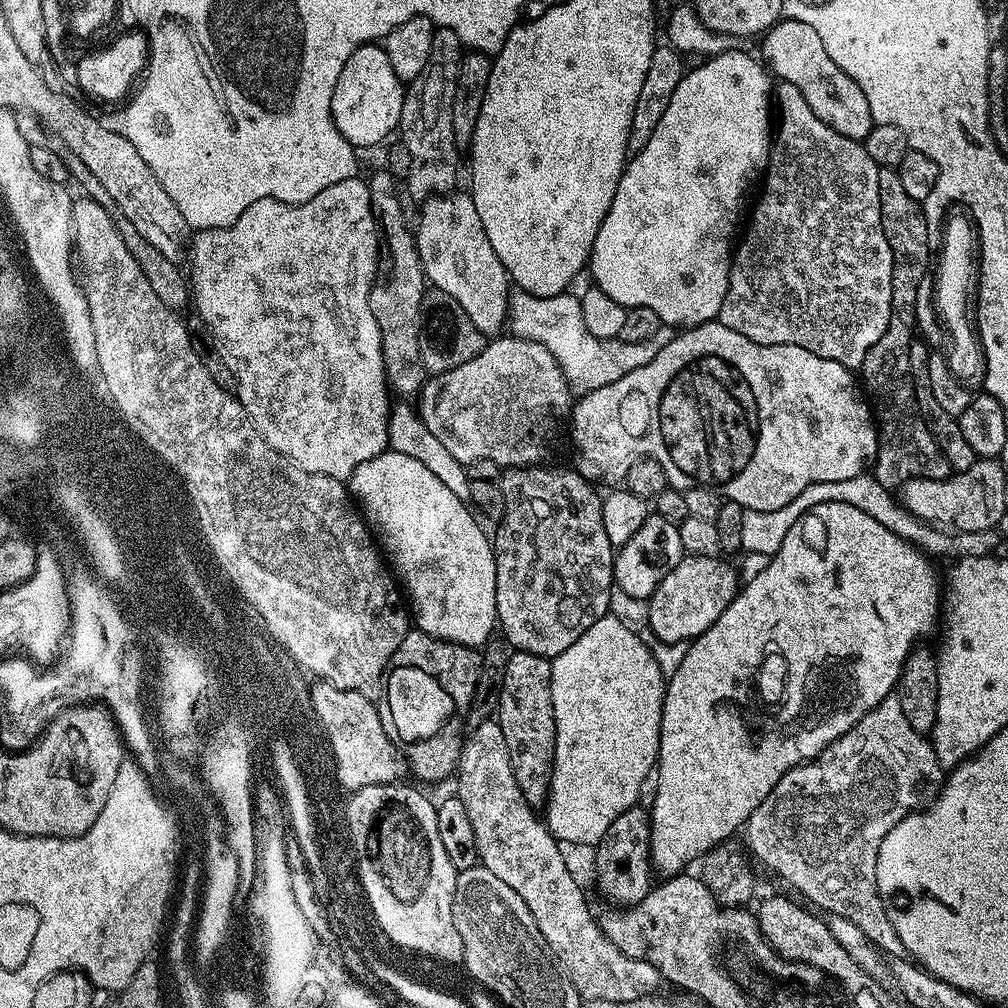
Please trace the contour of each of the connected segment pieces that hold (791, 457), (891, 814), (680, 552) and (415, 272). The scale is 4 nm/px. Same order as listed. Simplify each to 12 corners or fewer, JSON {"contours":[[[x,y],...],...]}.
{"contours":[[[719,319],[570,409],[574,468],[782,510],[876,463],[853,369]],[[887,696],[746,825],[770,871],[905,951],[882,838],[945,779]],[[650,514],[612,566],[640,602],[685,555],[679,527]],[[387,170],[366,183],[388,277],[370,310],[397,397],[424,387],[416,237]]]}

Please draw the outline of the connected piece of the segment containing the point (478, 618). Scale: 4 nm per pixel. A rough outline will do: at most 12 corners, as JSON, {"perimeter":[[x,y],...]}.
{"perimeter":[[386,450],[346,487],[415,627],[479,649],[496,559],[465,501]]}

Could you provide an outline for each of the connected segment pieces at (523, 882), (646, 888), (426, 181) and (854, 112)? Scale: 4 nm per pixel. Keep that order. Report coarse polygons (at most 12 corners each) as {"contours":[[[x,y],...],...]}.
{"contours":[[[495,719],[463,741],[479,863],[530,906],[584,1000],[662,984],[600,929]],[[649,809],[618,814],[596,852],[596,884],[612,906],[654,887]],[[437,28],[398,136],[419,198],[457,187],[458,34]],[[781,19],[763,33],[763,63],[838,134],[873,125],[862,86],[814,26]]]}

